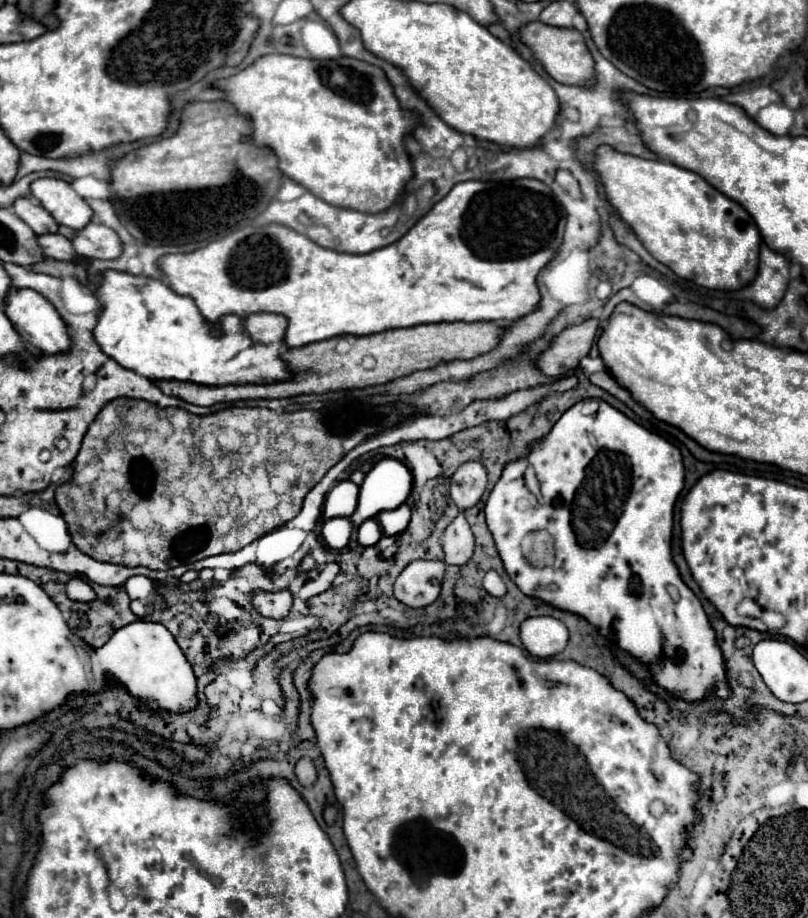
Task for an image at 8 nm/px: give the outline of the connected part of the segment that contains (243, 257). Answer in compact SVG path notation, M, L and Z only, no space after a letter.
M519 178L519 180L511 180L511 182L467 180L467 182L455 184L451 188L451 192L443 200L439 200L401 240L393 242L391 246L373 250L369 254L345 254L345 252L327 250L327 248L321 248L315 242L311 242L307 236L297 234L291 228L285 228L285 226L279 226L279 224L269 224L269 226L239 228L239 230L207 244L205 248L199 248L199 250L189 252L189 254L167 254L159 260L159 266L163 270L163 276L165 276L167 284L177 294L191 296L197 302L197 306L201 308L201 314L205 316L205 320L217 322L225 314L247 316L247 314L253 314L253 312L279 312L279 314L285 314L289 318L285 344L289 348L299 348L299 346L305 346L305 344L311 344L311 342L319 342L319 340L327 340L327 338L343 336L343 334L367 336L367 334L377 334L377 332L391 330L391 328L409 328L409 326L417 326L417 324L433 324L433 322L459 322L459 320L463 320L463 322L477 322L477 320L515 322L515 320L519 320L519 318L523 318L523 316L527 316L527 314L531 314L539 308L541 292L537 288L537 276L557 256L557 252L563 244L565 224L567 224L565 208L559 204L553 190L551 188L547 190L547 184L543 184L539 180L529 180L529 178Z

